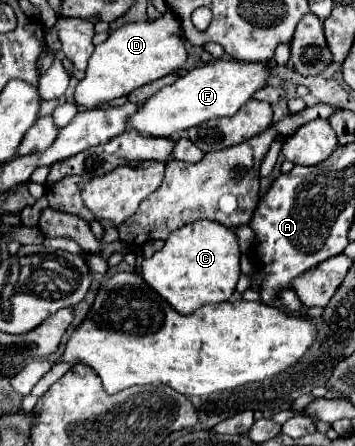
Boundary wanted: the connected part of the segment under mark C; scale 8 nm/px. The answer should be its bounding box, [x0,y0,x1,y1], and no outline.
[141,220,241,314]

